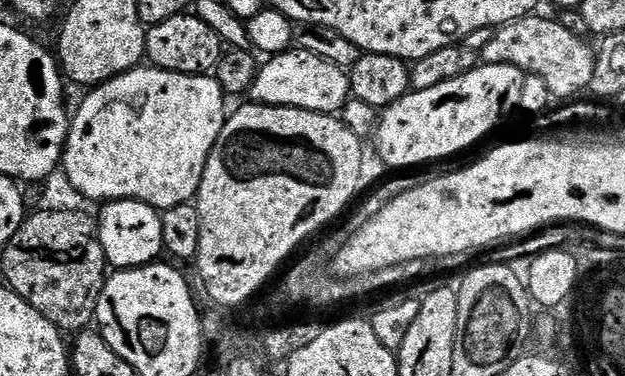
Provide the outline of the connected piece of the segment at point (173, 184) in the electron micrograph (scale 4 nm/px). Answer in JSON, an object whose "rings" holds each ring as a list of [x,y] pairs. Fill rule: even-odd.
{"rings":[[[138,66],[129,72],[111,78],[106,84],[98,84],[96,88],[86,91],[84,95],[85,101],[78,106],[77,112],[75,108],[69,121],[69,133],[65,143],[65,153],[61,155],[61,164],[65,176],[71,182],[71,186],[75,186],[75,190],[79,190],[79,194],[83,194],[86,201],[138,200],[144,204],[149,204],[152,208],[164,210],[171,206],[188,204],[196,197],[203,178],[203,170],[207,166],[207,158],[211,154],[211,150],[215,146],[215,142],[219,138],[227,119],[227,111],[225,112],[227,95],[221,89],[220,82],[216,78],[209,74],[188,76],[178,72],[168,72],[162,68]]]}

